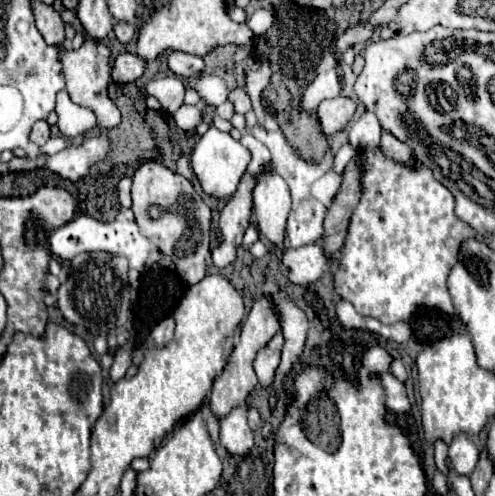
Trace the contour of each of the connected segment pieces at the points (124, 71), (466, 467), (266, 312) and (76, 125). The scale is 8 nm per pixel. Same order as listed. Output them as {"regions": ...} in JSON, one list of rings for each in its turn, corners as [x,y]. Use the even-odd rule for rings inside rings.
{"regions":[[[[120,53],[114,59],[112,67],[112,81],[118,85],[126,85],[136,81],[144,73],[144,61],[132,53]]],[[[460,435],[452,441],[452,445],[448,449],[448,457],[450,457],[450,463],[452,463],[452,471],[456,475],[470,477],[470,473],[474,471],[474,467],[478,463],[478,449],[472,443],[472,439]]],[[[260,297],[254,301],[252,311],[248,313],[244,325],[242,325],[242,333],[240,333],[240,341],[236,343],[232,355],[230,355],[230,363],[226,367],[226,371],[216,379],[210,397],[208,397],[208,407],[214,413],[214,417],[220,421],[222,417],[226,417],[234,407],[240,407],[246,403],[248,395],[256,389],[258,379],[256,373],[252,369],[252,361],[256,357],[256,353],[280,331],[280,323],[278,317],[274,315],[274,311],[270,311],[270,301],[266,297]]],[[[68,91],[58,93],[56,113],[58,113],[58,129],[64,137],[76,137],[96,127],[94,111],[72,103]]]]}

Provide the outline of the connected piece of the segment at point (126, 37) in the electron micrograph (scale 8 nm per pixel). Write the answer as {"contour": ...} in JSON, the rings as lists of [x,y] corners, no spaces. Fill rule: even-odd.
{"contour":[[[116,23],[114,25],[114,33],[116,33],[116,37],[118,37],[120,43],[130,43],[132,37],[136,35],[136,27],[124,25],[124,23]]]}

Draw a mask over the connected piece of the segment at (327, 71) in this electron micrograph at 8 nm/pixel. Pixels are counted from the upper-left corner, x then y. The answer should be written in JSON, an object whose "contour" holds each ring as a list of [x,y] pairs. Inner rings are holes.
{"contour":[[[323,57],[316,67],[314,81],[306,87],[306,93],[300,99],[300,111],[314,113],[324,99],[332,99],[340,95],[340,79],[336,64],[330,65],[329,57]]]}

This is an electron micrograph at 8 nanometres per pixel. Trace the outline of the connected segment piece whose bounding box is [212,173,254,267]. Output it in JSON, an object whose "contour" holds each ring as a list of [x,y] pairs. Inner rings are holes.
{"contour":[[[246,173],[238,185],[238,191],[228,199],[224,209],[220,211],[220,233],[222,241],[212,251],[212,261],[216,267],[226,267],[234,263],[236,259],[236,249],[242,243],[244,231],[250,225],[250,215],[252,215],[252,177]]]}

